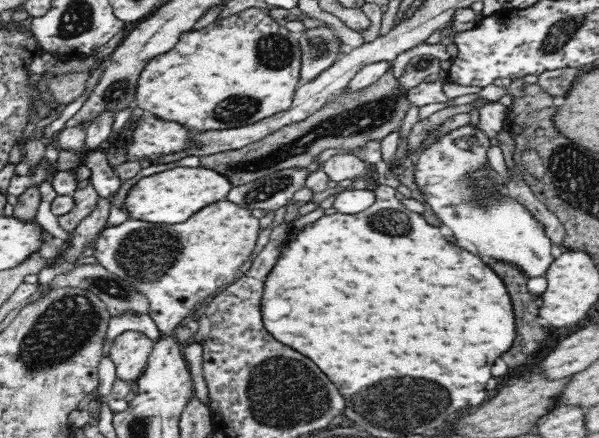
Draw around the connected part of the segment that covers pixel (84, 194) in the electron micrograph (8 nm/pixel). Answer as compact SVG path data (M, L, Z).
M89 178L78 183L78 188L72 198L74 199L74 204L71 210L67 214L57 217L57 222L61 225L61 228L70 234L100 200Z

